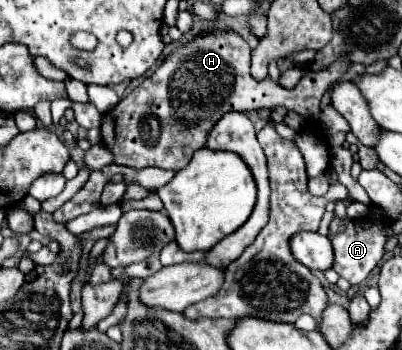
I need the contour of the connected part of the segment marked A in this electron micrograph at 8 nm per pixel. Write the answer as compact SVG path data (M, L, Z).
M348 224L348 228L332 240L334 246L334 270L346 278L352 286L364 282L372 268L384 256L386 234L378 228L358 228Z

